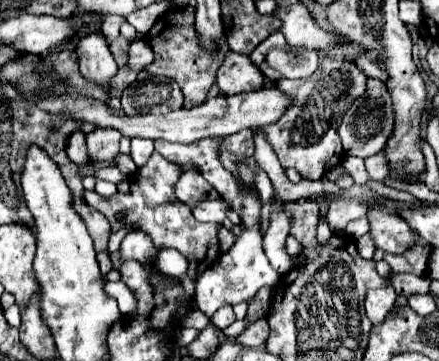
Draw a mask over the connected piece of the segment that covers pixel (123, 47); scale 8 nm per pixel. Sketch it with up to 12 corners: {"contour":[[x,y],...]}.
{"contour":[[125,37],[111,41],[117,67],[127,67],[129,45]]}

